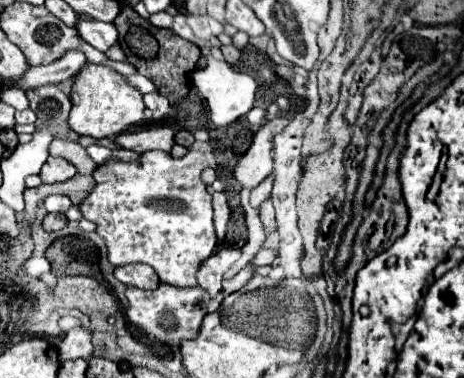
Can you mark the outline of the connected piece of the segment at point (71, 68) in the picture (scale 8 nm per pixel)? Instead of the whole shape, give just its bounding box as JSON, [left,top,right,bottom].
[17,49,87,89]

